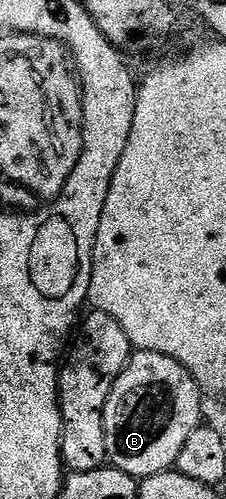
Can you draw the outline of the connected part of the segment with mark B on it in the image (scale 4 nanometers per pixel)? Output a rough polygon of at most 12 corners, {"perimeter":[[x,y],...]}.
{"perimeter":[[138,350],[102,413],[109,465],[171,469],[203,421],[194,378]]}

